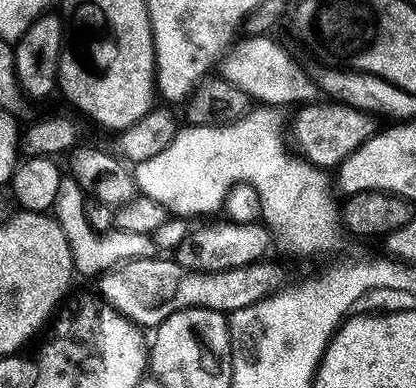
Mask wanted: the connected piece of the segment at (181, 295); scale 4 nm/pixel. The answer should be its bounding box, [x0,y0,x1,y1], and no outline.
[99,257,288,331]

